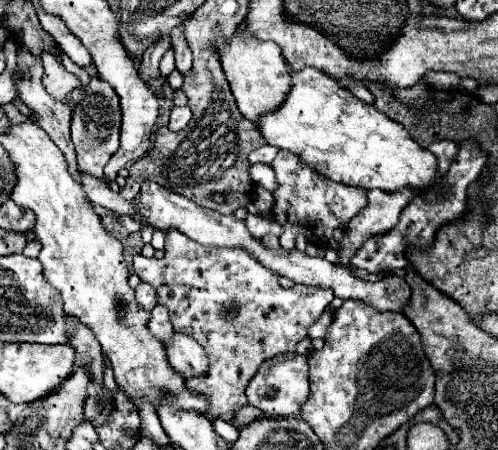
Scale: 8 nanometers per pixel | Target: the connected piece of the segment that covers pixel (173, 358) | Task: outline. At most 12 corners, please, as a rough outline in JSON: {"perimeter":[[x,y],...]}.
{"perimeter":[[174,332],[166,342],[170,366],[184,378],[208,370],[204,348]]}

